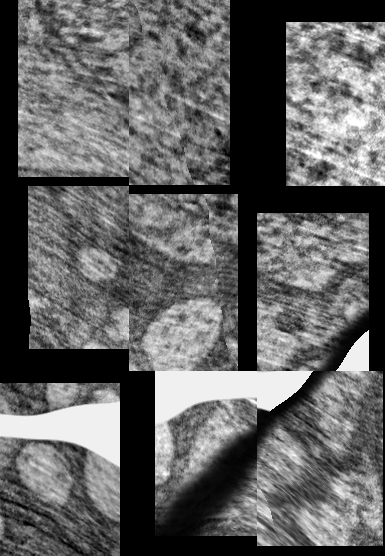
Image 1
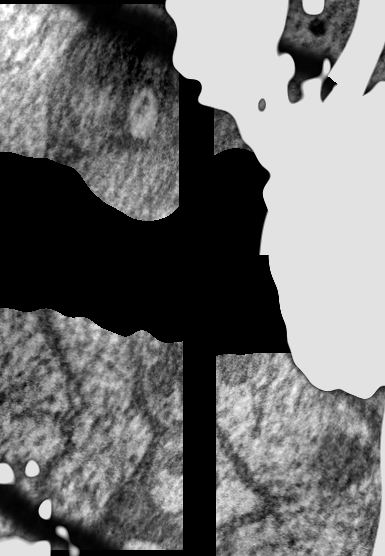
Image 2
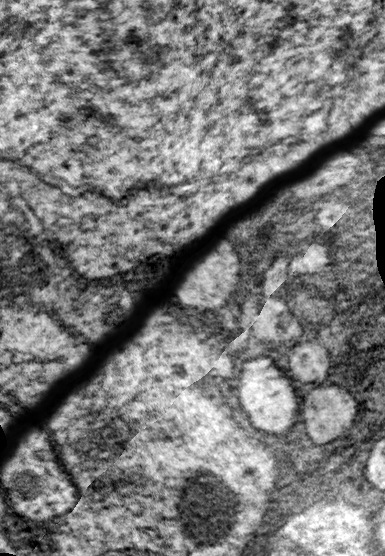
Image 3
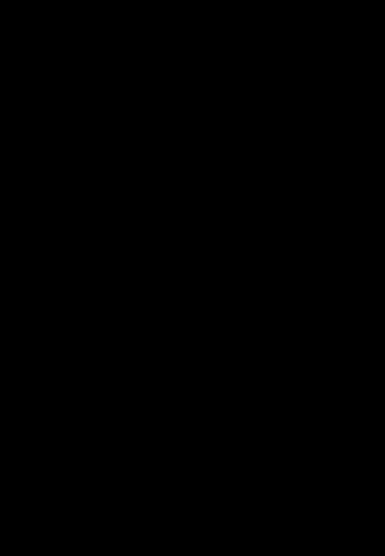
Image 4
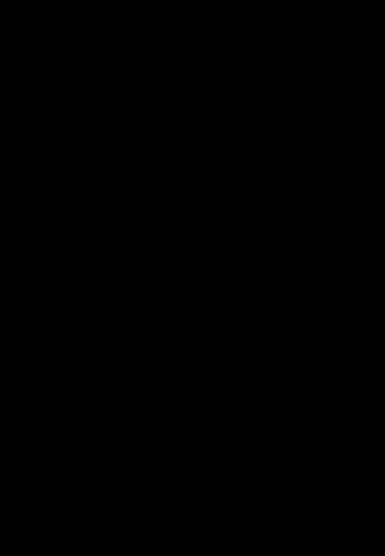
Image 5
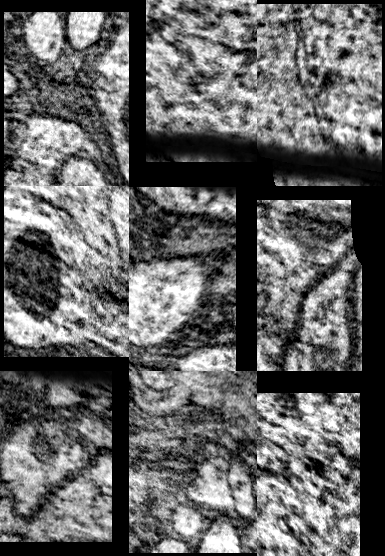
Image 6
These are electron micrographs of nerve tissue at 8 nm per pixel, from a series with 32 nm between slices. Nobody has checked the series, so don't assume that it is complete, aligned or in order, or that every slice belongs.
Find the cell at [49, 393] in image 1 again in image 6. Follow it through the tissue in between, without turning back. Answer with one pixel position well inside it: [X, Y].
[188, 523]

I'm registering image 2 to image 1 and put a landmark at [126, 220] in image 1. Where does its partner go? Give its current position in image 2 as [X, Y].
[97, 84]

